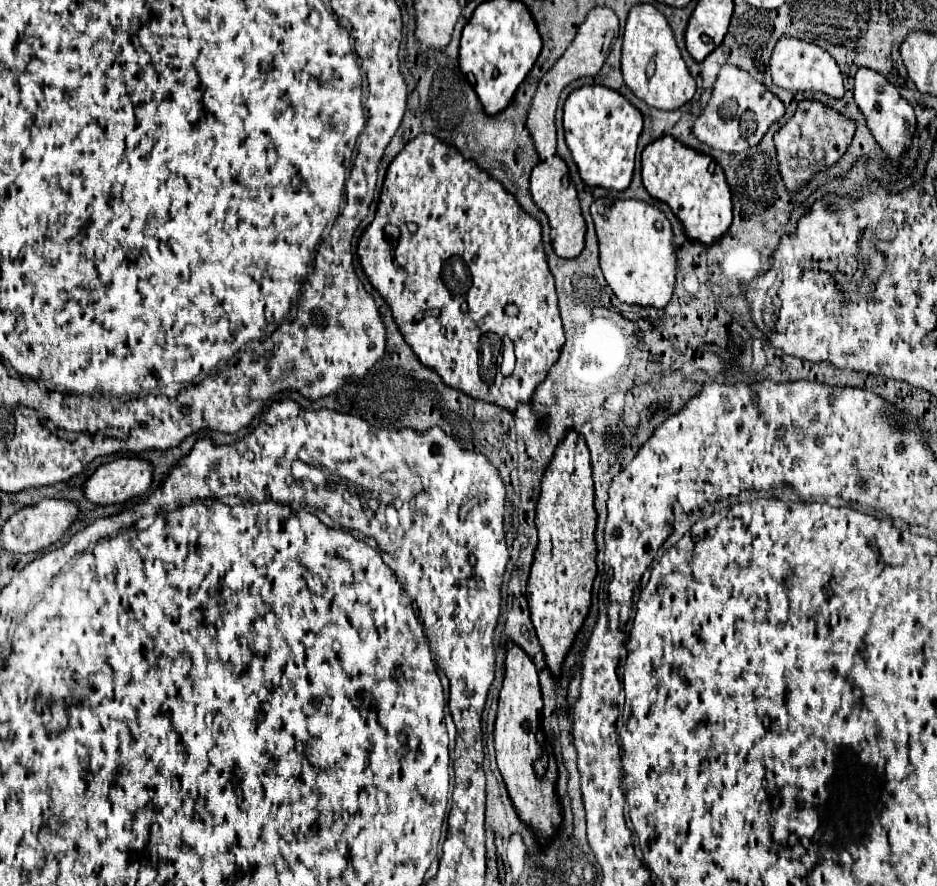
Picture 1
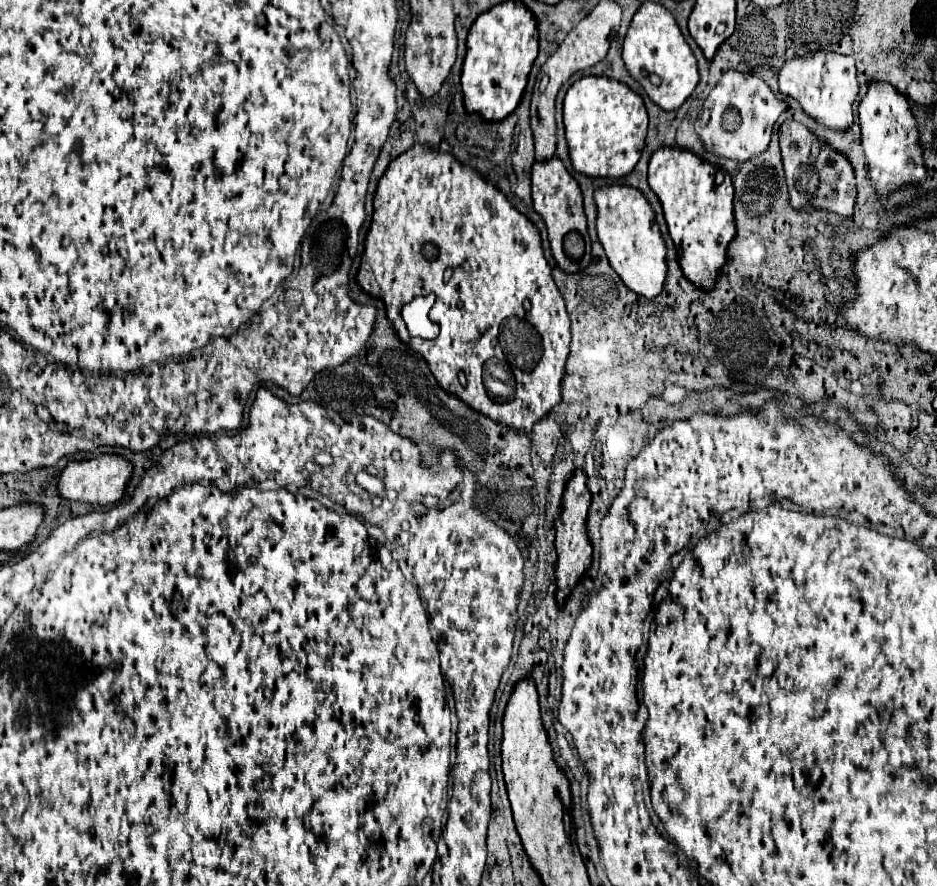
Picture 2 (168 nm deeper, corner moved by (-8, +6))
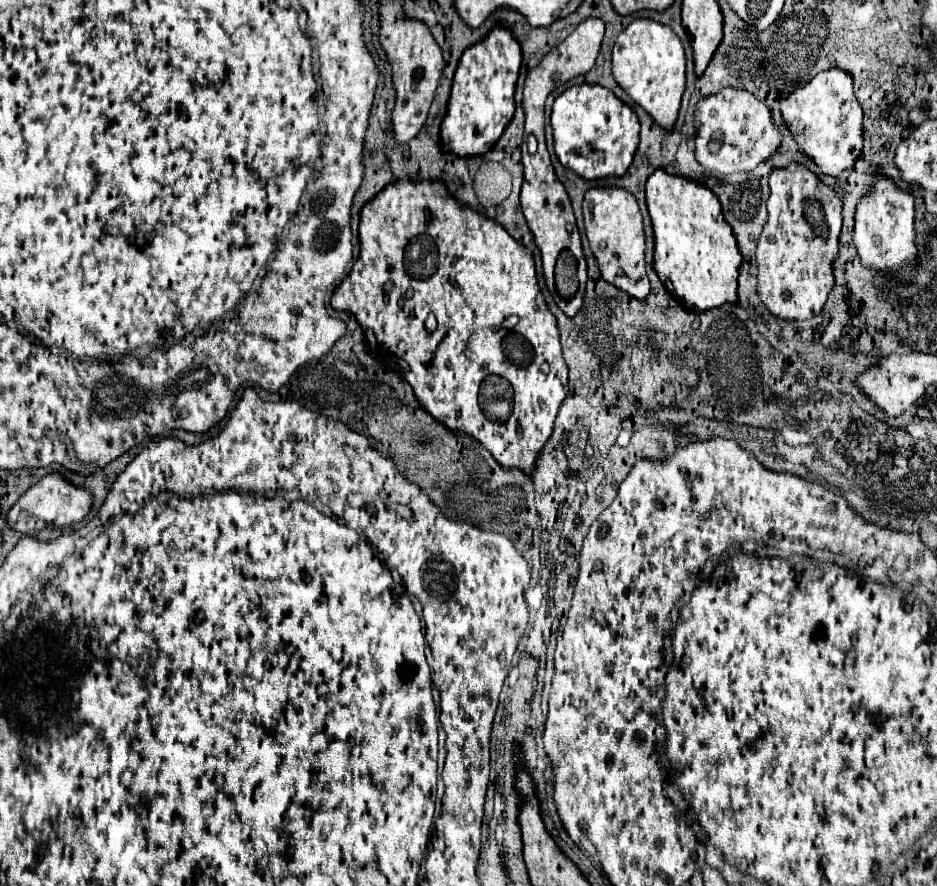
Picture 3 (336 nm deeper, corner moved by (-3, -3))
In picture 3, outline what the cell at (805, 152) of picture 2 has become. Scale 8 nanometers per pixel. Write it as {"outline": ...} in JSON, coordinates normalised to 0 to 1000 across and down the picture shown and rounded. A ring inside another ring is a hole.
{"outline":[[[841,185],[839,190],[826,190],[822,194],[820,244],[807,282],[809,332],[820,350],[832,359],[867,359],[875,354],[882,334],[890,323],[888,296],[894,289],[899,223],[888,210],[877,208],[860,187]],[[862,233],[873,235],[873,239],[860,237]]]}

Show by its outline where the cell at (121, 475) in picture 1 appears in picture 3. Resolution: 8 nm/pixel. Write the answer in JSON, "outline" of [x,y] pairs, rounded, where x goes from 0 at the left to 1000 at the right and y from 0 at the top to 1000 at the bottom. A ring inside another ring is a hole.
{"outline":[[[58,533],[47,537],[41,546],[36,546],[36,551],[32,551],[21,564],[19,569],[15,569],[15,573],[11,573],[9,578],[9,591],[11,596],[23,600],[23,603],[32,603],[36,598],[45,598],[49,594],[73,594],[79,589],[85,589],[90,582],[96,580],[100,569],[100,558],[94,551],[85,551],[77,544],[73,544],[66,535]]]}

